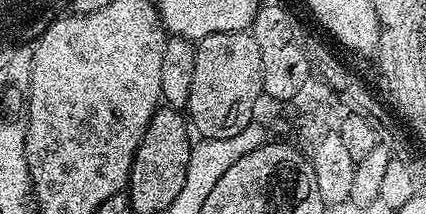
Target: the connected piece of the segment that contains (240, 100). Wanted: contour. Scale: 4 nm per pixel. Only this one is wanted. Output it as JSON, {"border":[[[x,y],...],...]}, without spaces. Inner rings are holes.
{"border":[[[252,32],[212,33],[196,42],[195,72],[191,78],[191,99],[187,117],[192,128],[202,138],[231,139],[243,127],[254,124],[253,112],[257,100],[262,100],[261,72],[263,59],[259,56],[259,43]]]}

